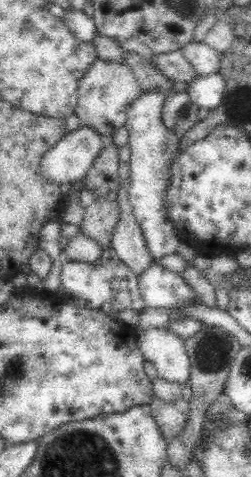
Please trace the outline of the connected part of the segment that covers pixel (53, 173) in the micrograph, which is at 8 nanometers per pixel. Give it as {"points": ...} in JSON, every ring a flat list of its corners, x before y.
{"points":[[81,126,67,131,41,157,43,179,58,186,80,181,103,150,103,140,104,137,92,127]]}

